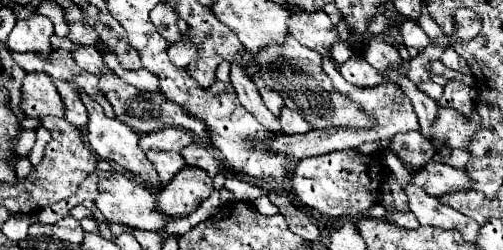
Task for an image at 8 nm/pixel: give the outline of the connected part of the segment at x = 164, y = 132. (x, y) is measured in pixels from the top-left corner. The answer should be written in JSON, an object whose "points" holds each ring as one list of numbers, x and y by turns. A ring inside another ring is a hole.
{"points":[[161,129,149,135,141,135,139,145,143,147,143,151,147,149,161,149,161,151,179,151,183,149,183,145,191,145,193,137,191,133,183,131,183,129]]}

